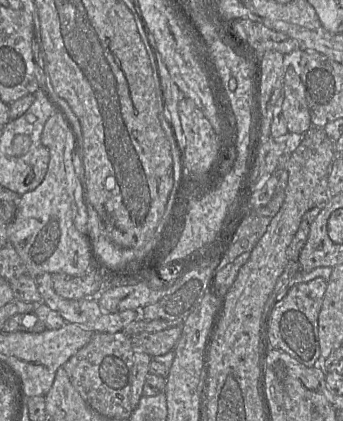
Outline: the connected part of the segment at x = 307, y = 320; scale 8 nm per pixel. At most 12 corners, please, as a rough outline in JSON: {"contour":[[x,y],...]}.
{"contour":[[327,281],[295,284],[273,309],[271,348],[320,367]]}

